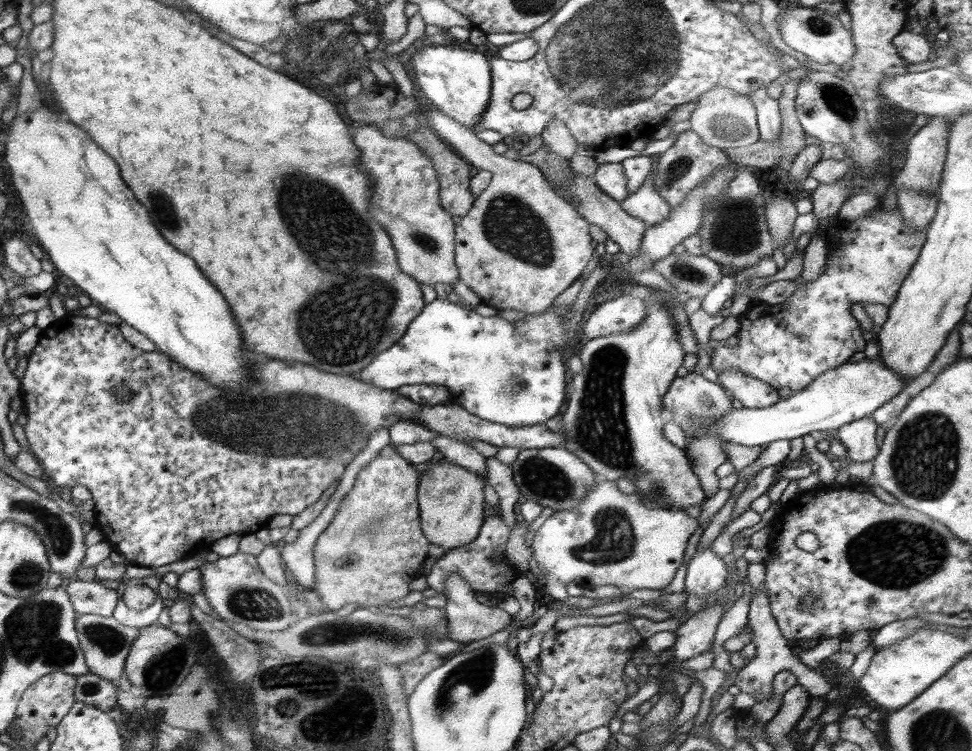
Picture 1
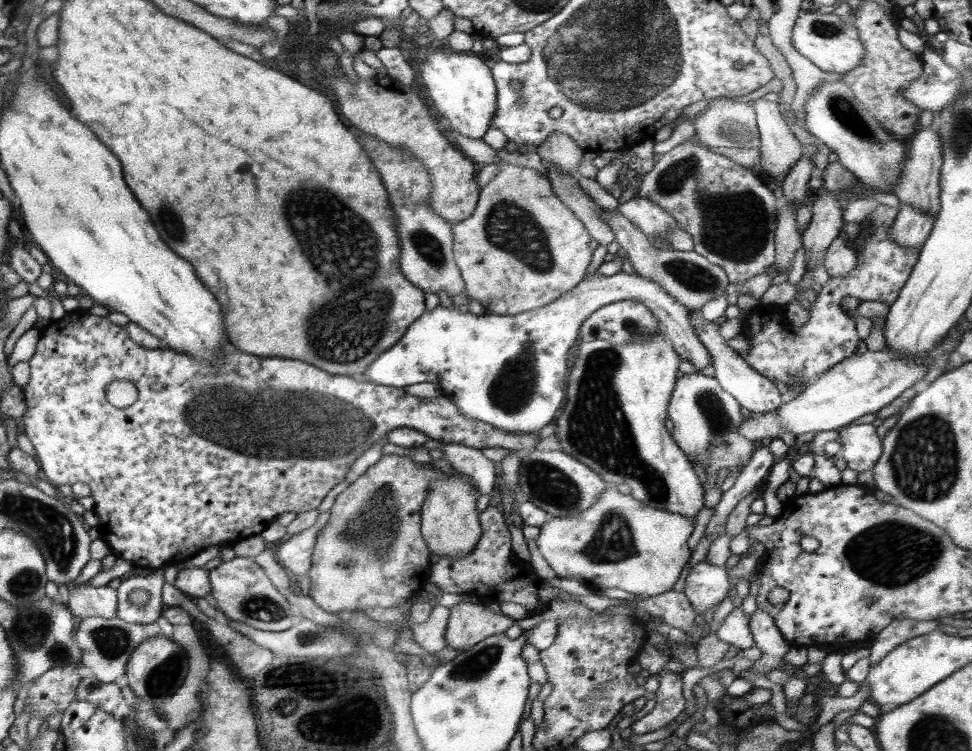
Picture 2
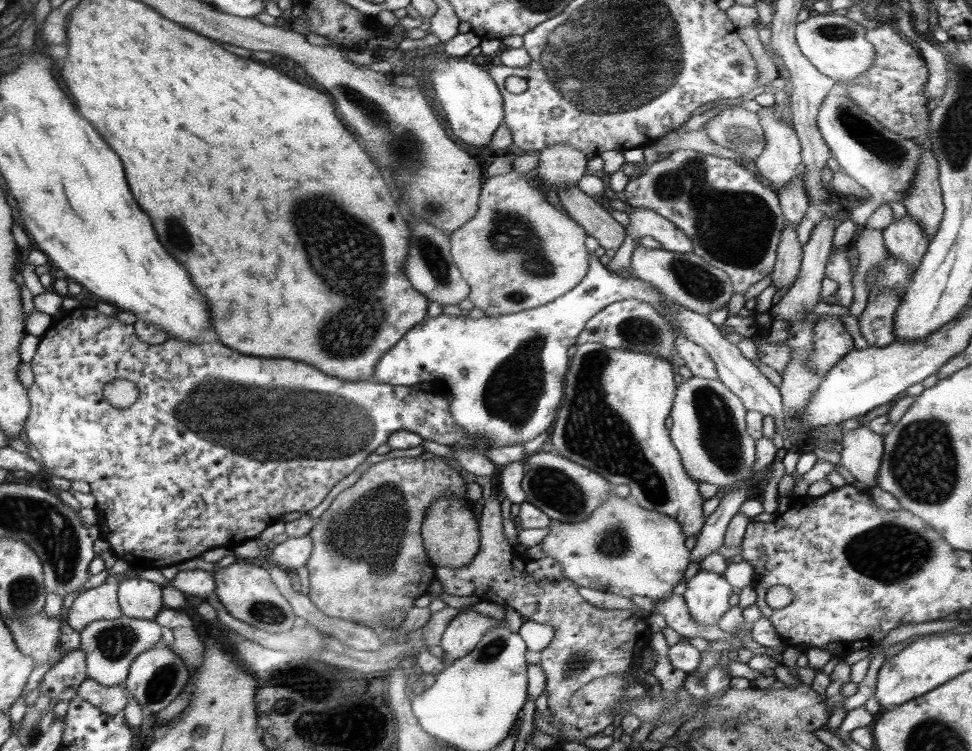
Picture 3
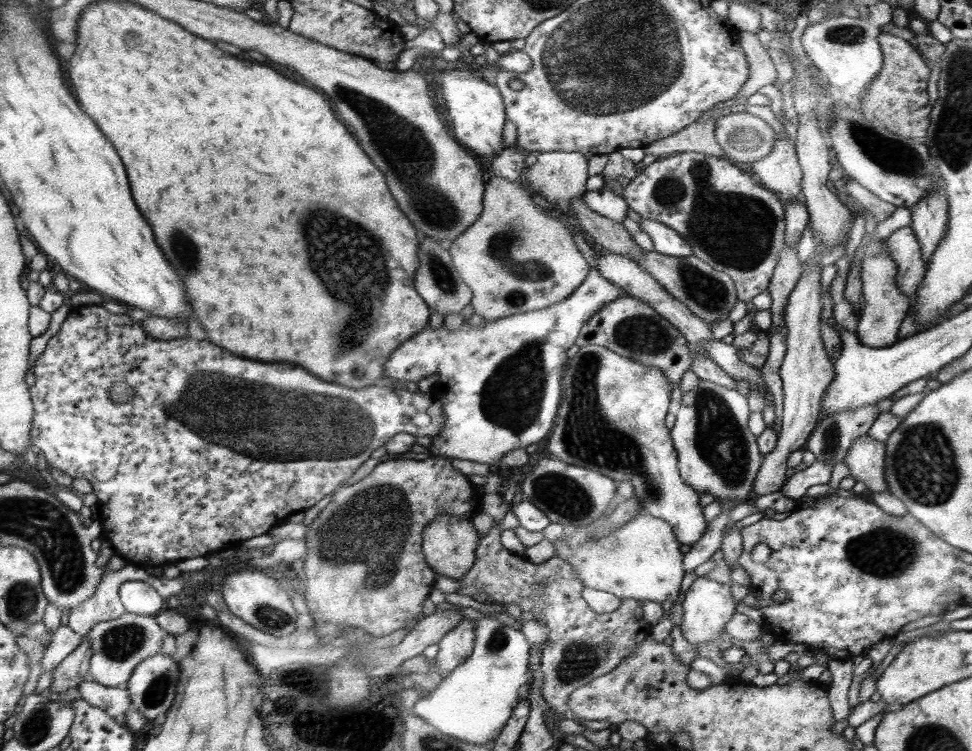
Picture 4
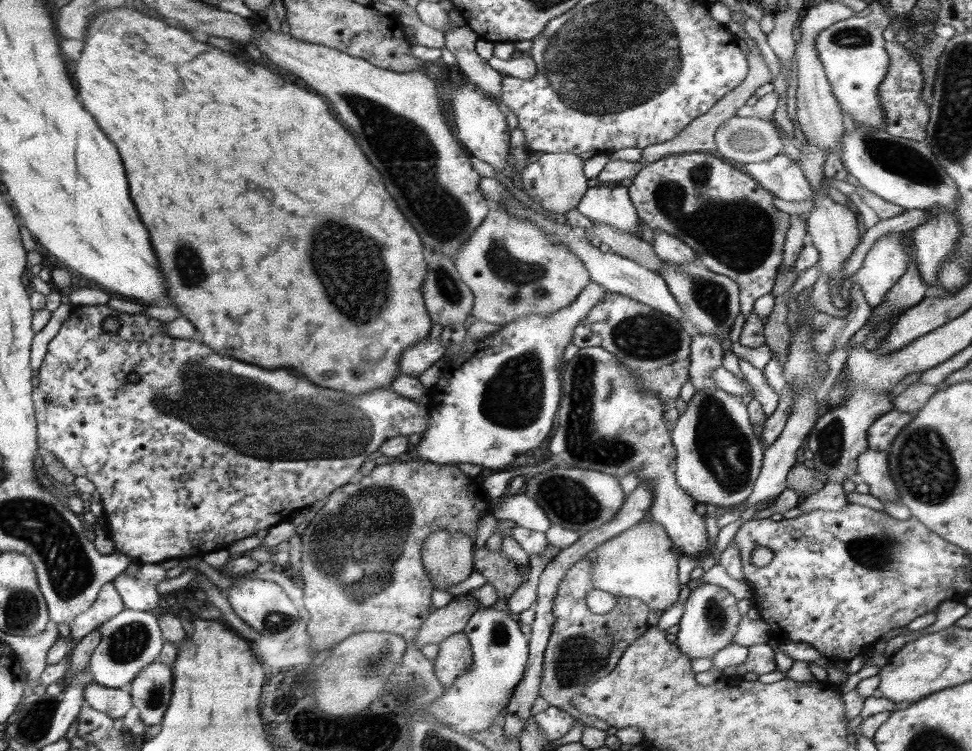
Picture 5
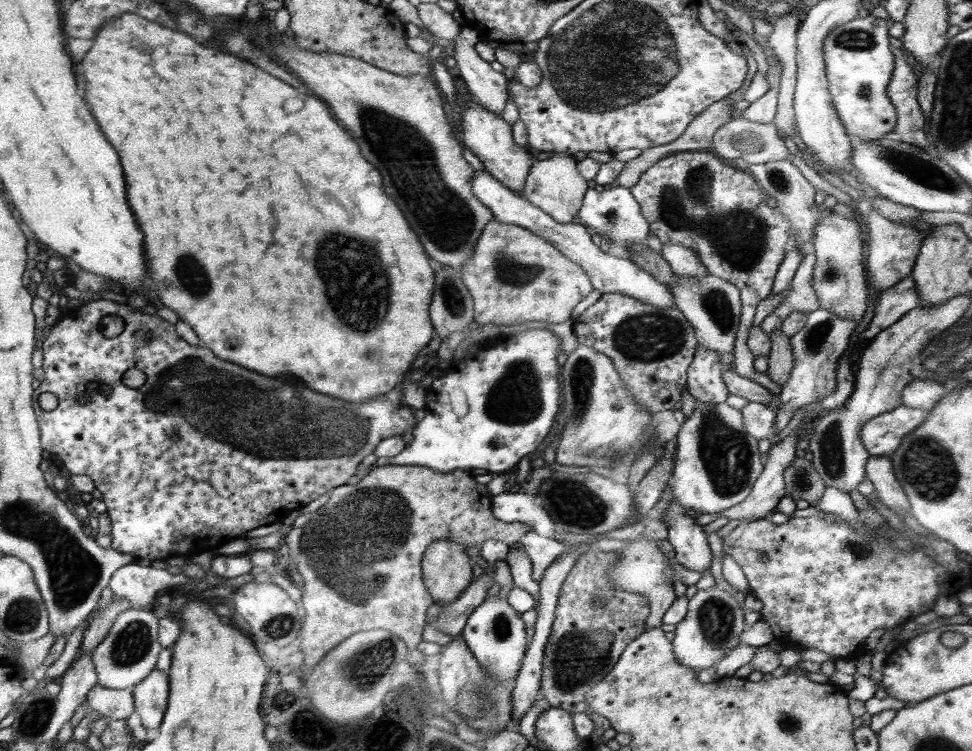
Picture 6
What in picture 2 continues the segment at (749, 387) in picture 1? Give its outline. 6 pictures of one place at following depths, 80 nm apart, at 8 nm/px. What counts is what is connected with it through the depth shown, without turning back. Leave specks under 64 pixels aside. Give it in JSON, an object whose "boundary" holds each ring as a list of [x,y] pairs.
{"boundary":[[[692,317],[690,322],[694,332],[697,333],[702,344],[711,355],[714,366],[714,378],[720,383],[720,387],[740,404],[740,407],[750,410],[752,413],[774,413],[774,410],[782,405],[781,394],[778,388],[765,376],[757,372],[740,356],[740,352],[732,349],[719,333],[719,326],[702,317]]]}

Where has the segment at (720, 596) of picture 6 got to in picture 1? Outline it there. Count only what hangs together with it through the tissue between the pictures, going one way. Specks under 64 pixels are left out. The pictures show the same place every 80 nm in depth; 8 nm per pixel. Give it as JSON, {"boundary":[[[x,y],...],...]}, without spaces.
{"boundary":[[[698,544],[686,571],[685,591],[698,598],[706,598],[726,584],[726,563],[712,551],[711,545]]]}

